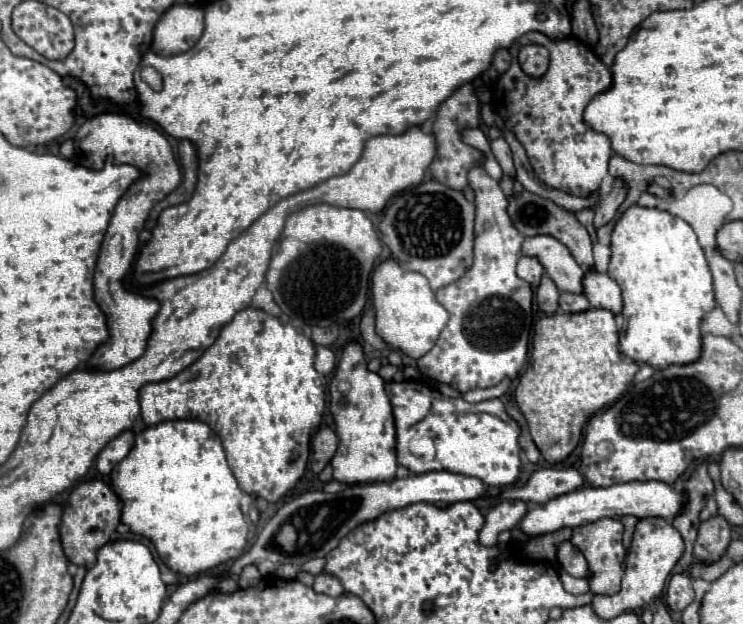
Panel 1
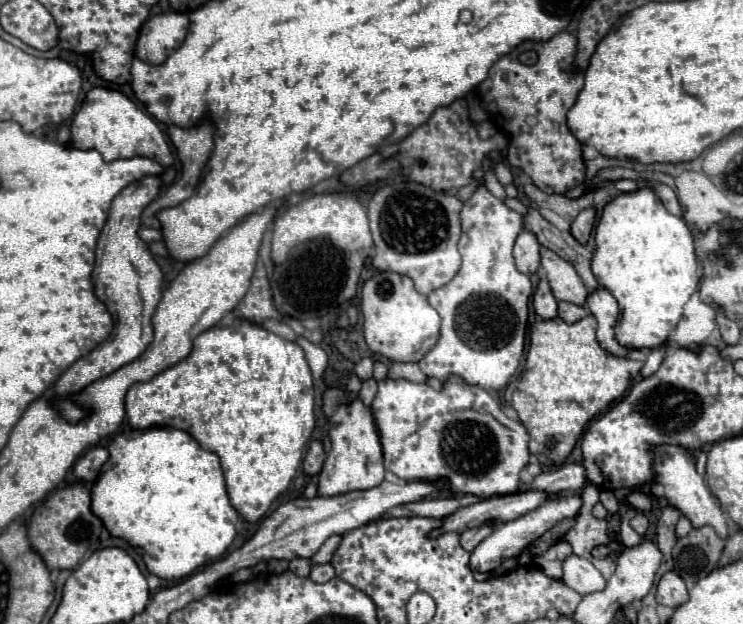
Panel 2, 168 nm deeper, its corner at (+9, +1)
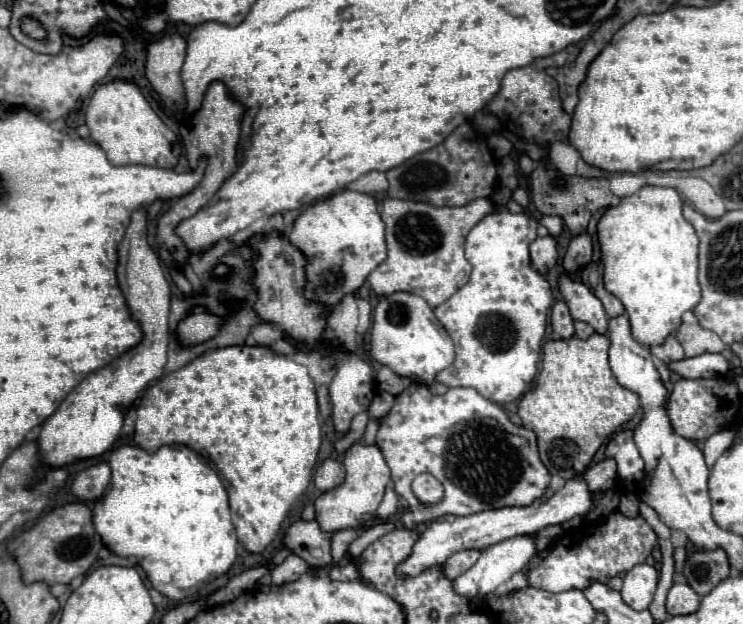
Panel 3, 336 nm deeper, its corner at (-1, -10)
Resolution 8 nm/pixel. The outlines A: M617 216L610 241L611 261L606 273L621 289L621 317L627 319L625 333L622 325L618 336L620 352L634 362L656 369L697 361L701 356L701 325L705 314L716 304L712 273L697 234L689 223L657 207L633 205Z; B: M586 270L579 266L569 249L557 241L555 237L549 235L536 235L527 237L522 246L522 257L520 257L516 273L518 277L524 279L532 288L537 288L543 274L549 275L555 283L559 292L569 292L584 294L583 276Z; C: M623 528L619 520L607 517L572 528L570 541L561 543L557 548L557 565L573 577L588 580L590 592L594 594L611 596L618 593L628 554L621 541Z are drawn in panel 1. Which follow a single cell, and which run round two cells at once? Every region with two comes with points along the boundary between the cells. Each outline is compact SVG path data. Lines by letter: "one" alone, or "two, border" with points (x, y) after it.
A: one
B: two, border (522, 255), (534, 256), (543, 267), (545, 273)
C: two, border (570, 541), (583, 555), (588, 565), (589, 579)

